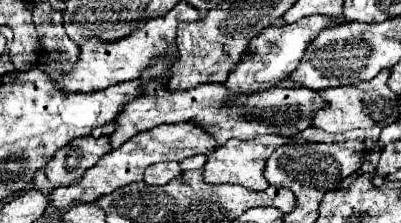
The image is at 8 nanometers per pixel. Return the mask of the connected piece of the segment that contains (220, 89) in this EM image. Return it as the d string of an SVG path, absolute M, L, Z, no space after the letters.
M210 83L210 85L198 85L198 89L190 89L186 93L164 93L162 97L136 97L118 115L116 131L110 135L110 141L112 147L116 149L128 139L132 139L136 133L148 131L154 125L180 123L180 121L190 121L196 123L200 129L204 129L216 141L216 149L222 147L226 141L230 141L232 137L254 139L266 133L294 137L296 133L310 127L314 113L324 107L326 101L320 97L320 93L306 87L274 87L264 89L262 93L230 95L226 85Z

